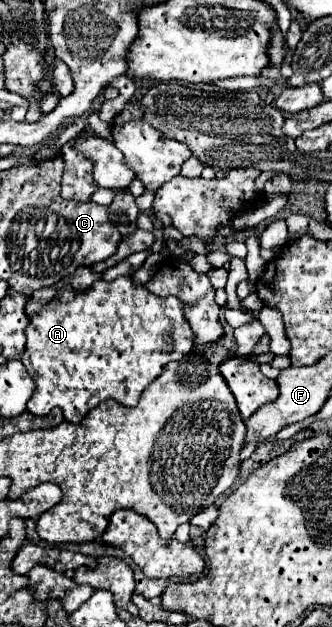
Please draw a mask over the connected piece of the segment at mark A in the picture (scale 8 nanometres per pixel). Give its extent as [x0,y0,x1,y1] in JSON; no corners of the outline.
[20,277,194,425]

